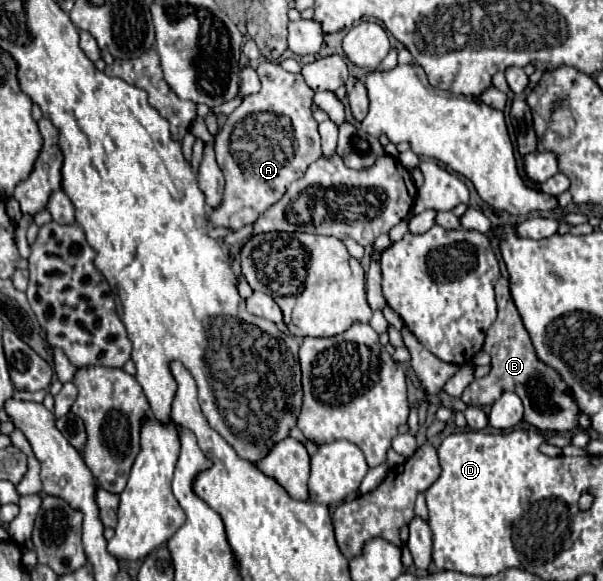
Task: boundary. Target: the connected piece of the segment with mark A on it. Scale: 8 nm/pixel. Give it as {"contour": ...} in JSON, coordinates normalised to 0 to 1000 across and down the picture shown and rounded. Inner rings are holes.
{"contour":[[[436,105],[426,115],[433,136],[433,157],[406,167],[400,184],[393,184],[376,205],[373,215],[357,232],[357,274],[373,301],[373,349],[350,367],[353,391],[383,391],[400,394],[403,387],[423,384],[426,373],[453,356],[476,329],[476,322],[499,308],[509,287],[532,270],[532,239],[526,225],[526,208],[516,198],[519,153],[502,139],[499,126],[479,126],[463,108]]]}

